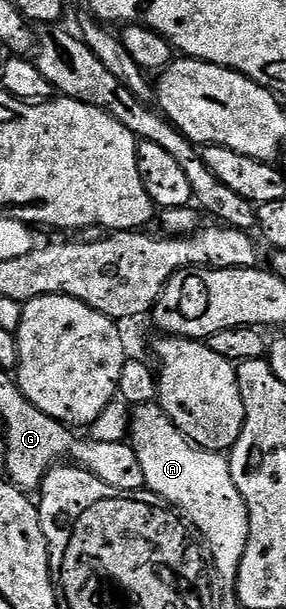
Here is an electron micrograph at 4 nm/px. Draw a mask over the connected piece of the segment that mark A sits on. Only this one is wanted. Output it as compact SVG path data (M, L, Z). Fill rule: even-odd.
M160 404L139 405L131 413L131 444L143 463L146 486L170 506L176 507L191 522L192 528L203 538L211 558L212 568L229 583L236 582L237 568L249 538L249 512L235 479L231 479L229 458L224 452L199 449L190 443L173 425L173 420L161 410Z

